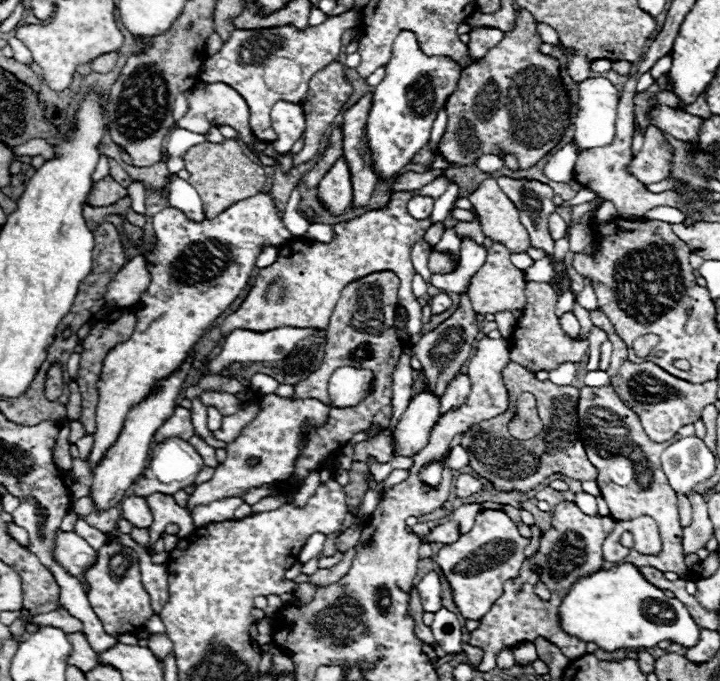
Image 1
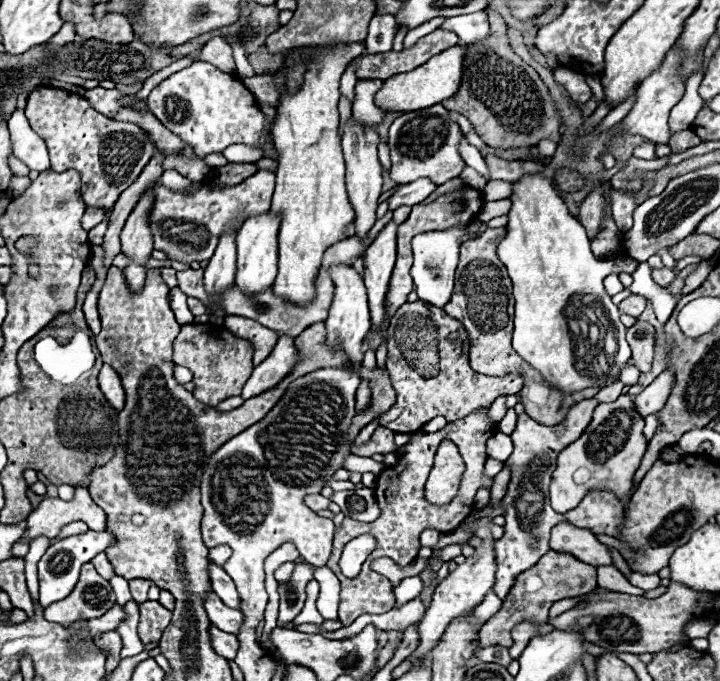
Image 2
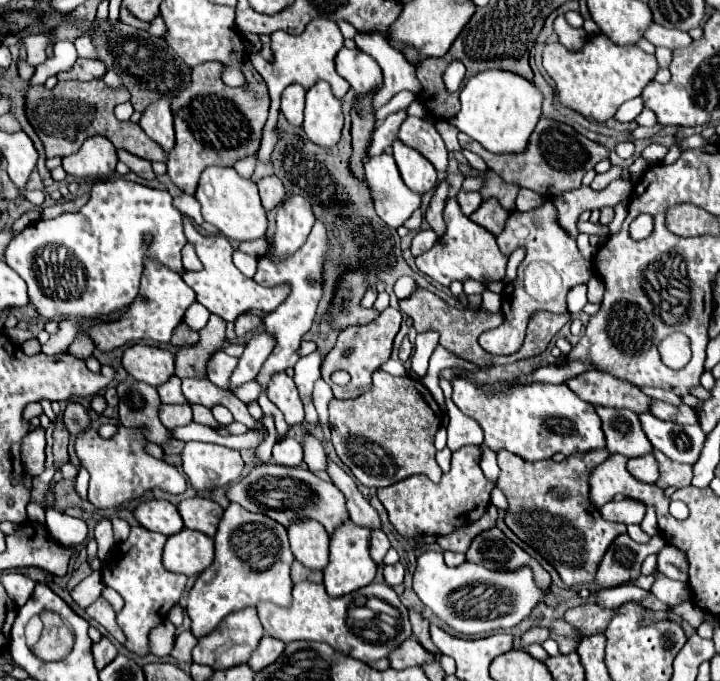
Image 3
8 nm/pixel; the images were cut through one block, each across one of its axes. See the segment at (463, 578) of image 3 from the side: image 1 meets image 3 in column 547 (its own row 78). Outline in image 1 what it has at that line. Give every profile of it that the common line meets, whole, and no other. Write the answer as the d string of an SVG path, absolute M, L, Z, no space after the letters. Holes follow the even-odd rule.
M588 78L578 84L578 112L576 112L576 130L572 142L576 144L578 152L592 150L598 146L608 146L614 140L616 132L616 108L618 108L618 90L606 78Z

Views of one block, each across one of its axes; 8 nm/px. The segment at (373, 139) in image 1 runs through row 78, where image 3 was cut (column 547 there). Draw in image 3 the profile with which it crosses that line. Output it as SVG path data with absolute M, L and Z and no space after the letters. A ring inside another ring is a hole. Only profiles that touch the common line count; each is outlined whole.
M454 376L452 378L452 402L470 418L474 418L482 430L484 430L484 442L482 446L500 452L508 450L512 454L518 454L524 460L546 460L552 458L556 452L564 452L566 456L574 452L586 452L586 450L596 450L604 448L606 440L602 436L602 424L600 418L588 402L580 400L566 384L544 384L544 382L530 382L530 384L512 384L506 386L504 392L500 394L486 394L478 384L470 382L464 376Z

